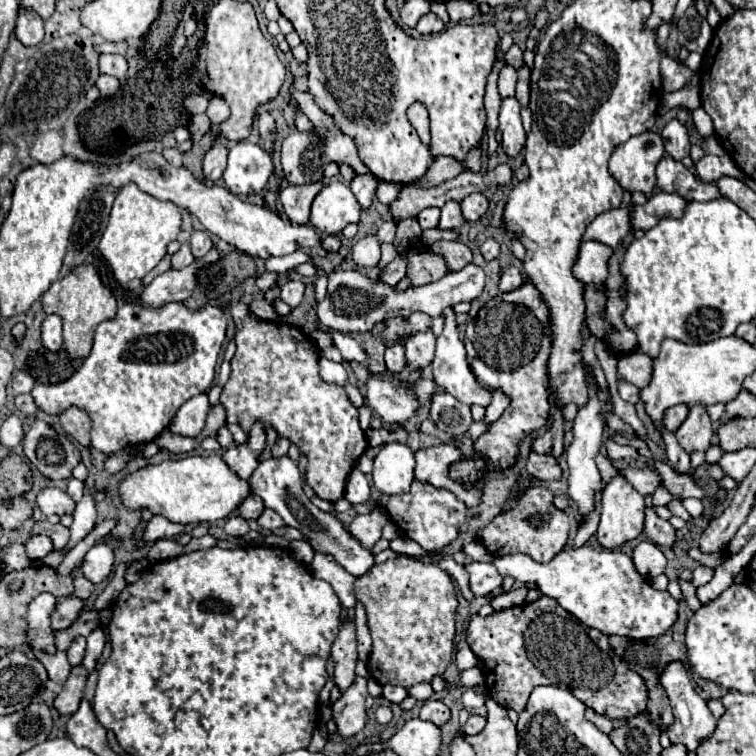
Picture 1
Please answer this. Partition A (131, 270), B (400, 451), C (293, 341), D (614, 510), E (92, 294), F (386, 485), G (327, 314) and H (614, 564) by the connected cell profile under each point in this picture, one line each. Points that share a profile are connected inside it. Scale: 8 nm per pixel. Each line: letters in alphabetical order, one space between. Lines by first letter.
A
B F
C
D
E
G
H

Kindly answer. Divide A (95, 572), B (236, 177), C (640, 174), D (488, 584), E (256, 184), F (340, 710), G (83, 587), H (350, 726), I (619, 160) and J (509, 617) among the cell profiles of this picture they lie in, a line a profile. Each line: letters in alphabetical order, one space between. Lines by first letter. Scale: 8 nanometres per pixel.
A
B E
C I
D
F H
G
J

